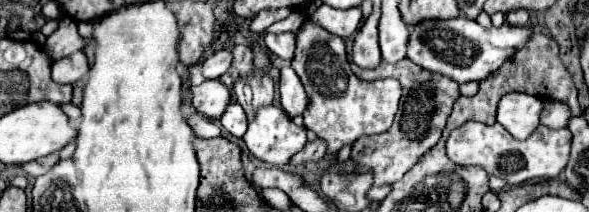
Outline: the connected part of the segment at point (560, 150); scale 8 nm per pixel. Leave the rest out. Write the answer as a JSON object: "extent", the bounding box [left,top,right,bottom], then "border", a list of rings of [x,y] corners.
{"extent":[447,122,571,184],"border":[[[467,122],[459,128],[455,128],[451,132],[451,136],[447,138],[447,156],[455,164],[459,164],[459,166],[481,166],[487,170],[487,174],[505,178],[507,184],[523,184],[523,182],[529,182],[533,178],[545,178],[545,180],[557,178],[565,170],[565,164],[569,162],[569,150],[571,150],[571,132],[567,128],[553,130],[547,126],[539,126],[527,140],[519,142],[501,124],[485,126],[481,122]]]}

